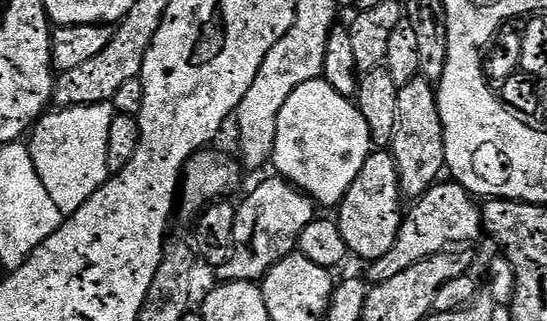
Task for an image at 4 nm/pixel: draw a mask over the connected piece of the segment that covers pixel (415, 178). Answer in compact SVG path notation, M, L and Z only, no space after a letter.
M425 76L414 77L397 90L398 102L392 105L395 112L396 131L389 148L398 165L398 178L402 184L403 194L407 198L423 197L428 190L439 184L446 169L444 155L444 127L438 110L438 95L433 84L429 85Z

